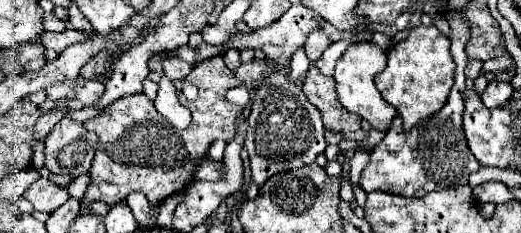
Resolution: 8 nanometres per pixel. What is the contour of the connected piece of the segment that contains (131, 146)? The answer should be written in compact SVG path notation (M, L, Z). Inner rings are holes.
M214 56L194 64L192 72L184 80L196 84L200 90L198 98L187 104L192 120L186 130L172 128L156 112L154 104L144 98L144 94L124 96L112 102L104 114L84 122L88 130L96 132L100 144L92 160L92 182L84 194L82 208L88 208L92 200L102 200L106 204L122 202L134 190L144 192L150 204L162 202L164 198L188 186L184 182L184 178L188 178L188 166L192 166L200 154L206 154L214 140L222 138L230 142L234 138L236 118L242 114L242 110L240 106L226 100L226 92L240 86L242 82L224 64L224 58Z

